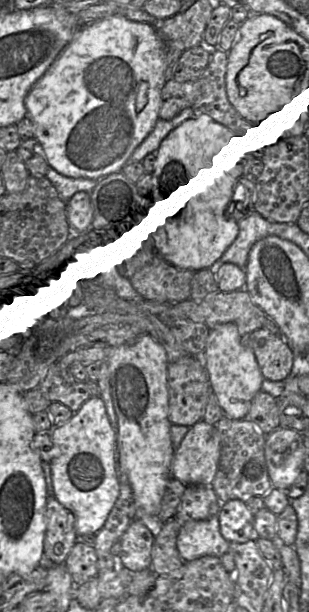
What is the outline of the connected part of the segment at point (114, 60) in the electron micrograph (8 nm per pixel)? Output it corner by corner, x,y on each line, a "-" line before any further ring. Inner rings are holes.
112,16
79,28
45,75
28,93
27,116
35,126
35,138
51,168
69,178
99,181
122,172
133,154
159,128
165,87
166,43
157,29
147,23

